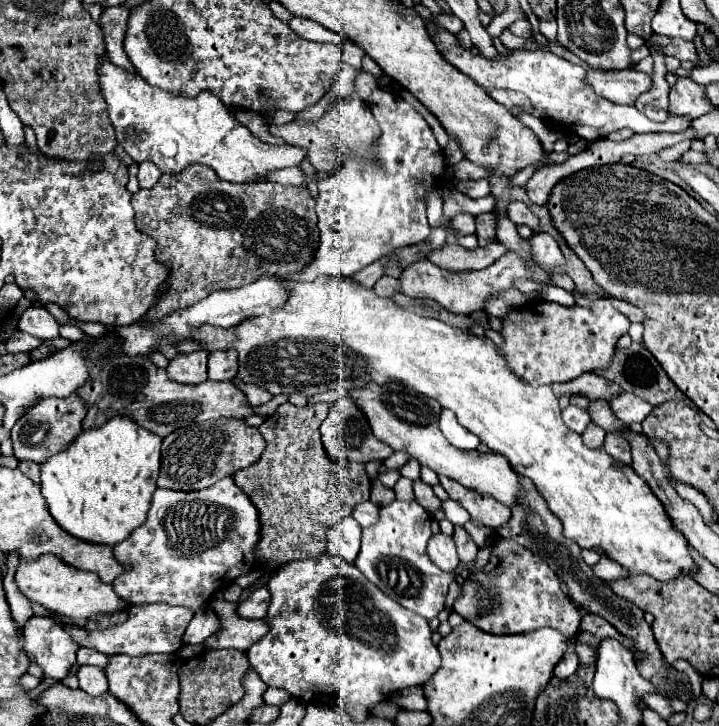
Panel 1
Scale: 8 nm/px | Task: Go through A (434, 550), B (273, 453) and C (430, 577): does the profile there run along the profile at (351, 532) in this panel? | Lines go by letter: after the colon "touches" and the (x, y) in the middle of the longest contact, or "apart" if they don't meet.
A: apart
B: touches (331, 528)
C: touches (360, 545)

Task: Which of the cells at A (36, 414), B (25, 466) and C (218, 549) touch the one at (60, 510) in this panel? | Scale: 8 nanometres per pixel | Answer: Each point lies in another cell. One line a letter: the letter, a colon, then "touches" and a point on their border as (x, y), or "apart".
A: touches (62, 449)
B: touches (39, 474)
C: touches (143, 522)

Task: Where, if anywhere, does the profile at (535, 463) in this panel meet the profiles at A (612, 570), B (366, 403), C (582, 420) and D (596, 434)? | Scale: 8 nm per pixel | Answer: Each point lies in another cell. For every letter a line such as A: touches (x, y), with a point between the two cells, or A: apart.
A: touches (619, 563)
B: touches (402, 384)
C: touches (566, 425)
D: touches (586, 445)

